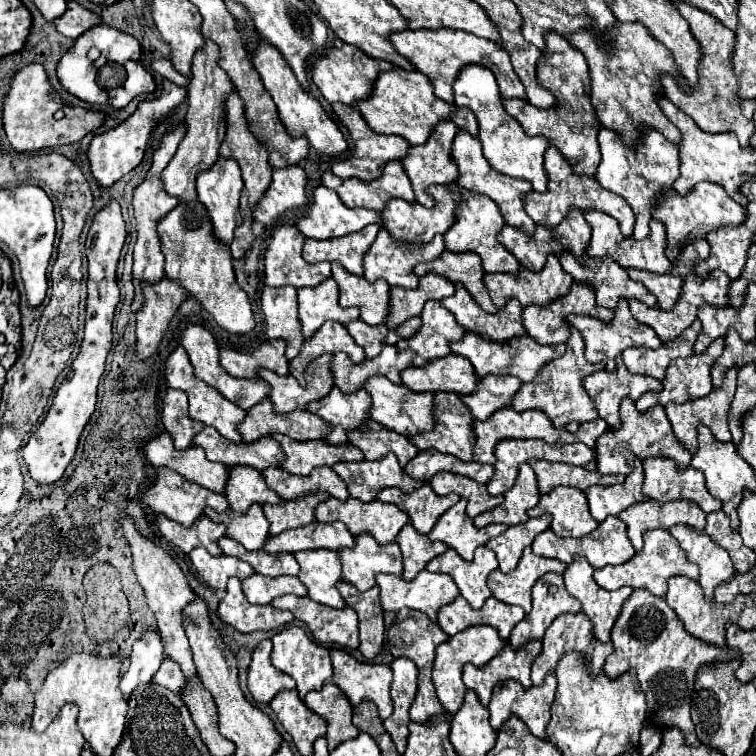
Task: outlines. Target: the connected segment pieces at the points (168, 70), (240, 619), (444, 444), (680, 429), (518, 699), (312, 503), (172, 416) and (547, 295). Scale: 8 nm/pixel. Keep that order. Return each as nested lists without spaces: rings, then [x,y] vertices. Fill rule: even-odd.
[[[168,59],[154,61],[154,63],[152,63],[152,69],[154,69],[156,73],[160,73],[164,79],[168,79],[168,81],[180,85],[180,87],[188,87],[188,83],[190,83],[190,79],[184,77],[184,75],[180,75],[180,73],[172,67],[172,63],[170,63]]]
[[[238,579],[228,581],[228,589],[224,599],[218,607],[218,617],[238,629],[240,633],[252,633],[252,631],[270,631],[270,629],[282,629],[290,621],[294,621],[294,615],[290,611],[276,609],[272,605],[252,605],[248,603],[242,583]]]
[[[456,393],[434,395],[436,427],[430,433],[414,435],[410,441],[420,449],[436,449],[458,457],[460,461],[474,459],[474,417],[468,405]],[[460,411],[460,413],[456,413]]]
[[[730,369],[724,377],[724,383],[720,389],[714,389],[706,399],[696,399],[694,403],[684,403],[684,405],[676,405],[672,403],[670,407],[666,407],[666,415],[672,423],[672,431],[676,435],[676,439],[690,451],[694,453],[696,451],[696,429],[698,429],[698,423],[706,425],[714,439],[726,443],[730,441],[730,429],[728,429],[728,411],[730,411],[730,403],[734,399],[734,391],[736,391],[736,375],[738,375],[738,369]]]
[[[548,675],[544,679],[542,687],[530,687],[530,691],[524,691],[520,683],[500,683],[500,687],[494,689],[494,695],[490,699],[488,711],[490,711],[490,725],[494,731],[502,727],[508,717],[516,715],[520,717],[532,735],[538,739],[546,739],[546,725],[550,721],[550,705],[554,701],[556,693],[556,675]]]
[[[310,495],[306,499],[280,503],[278,507],[264,507],[264,513],[270,521],[270,535],[280,535],[286,529],[314,523],[314,511],[324,499],[328,499],[328,495]]]
[[[168,389],[162,401],[162,423],[174,439],[176,449],[190,449],[194,445],[194,435],[202,431],[204,423],[190,419],[188,399],[180,389]]]
[[[550,257],[550,263],[548,263],[538,275],[534,275],[532,271],[526,271],[526,267],[522,267],[518,275],[510,275],[510,273],[490,275],[490,273],[486,273],[486,275],[484,275],[484,283],[486,283],[488,291],[490,291],[492,303],[494,303],[498,309],[506,307],[508,299],[518,299],[518,301],[522,303],[522,307],[528,307],[528,305],[548,307],[548,305],[550,305],[552,301],[556,301],[558,297],[564,297],[566,293],[570,293],[574,279],[570,279],[570,275],[564,273],[558,257]]]

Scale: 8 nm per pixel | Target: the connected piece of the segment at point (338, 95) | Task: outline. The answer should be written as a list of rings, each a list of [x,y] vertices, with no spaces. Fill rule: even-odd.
[[[344,43],[342,47],[334,47],[334,49],[326,51],[322,57],[318,57],[318,61],[312,67],[312,81],[316,83],[316,87],[320,89],[320,93],[324,95],[324,99],[328,103],[356,105],[358,101],[370,97],[378,75],[382,71],[390,71],[392,67],[394,65],[390,65],[388,61],[372,59],[366,53],[362,53],[358,47]]]

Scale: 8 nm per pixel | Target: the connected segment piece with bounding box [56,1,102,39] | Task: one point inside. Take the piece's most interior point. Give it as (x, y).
(76, 20)

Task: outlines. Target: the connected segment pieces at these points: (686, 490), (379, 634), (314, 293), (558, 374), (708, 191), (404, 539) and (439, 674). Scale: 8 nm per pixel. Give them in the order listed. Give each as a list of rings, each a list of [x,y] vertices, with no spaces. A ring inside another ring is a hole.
[[[648,459],[644,461],[644,497],[662,503],[676,499],[694,501],[704,513],[722,509],[722,503],[714,499],[708,489],[702,471],[688,467],[680,473],[670,459]]]
[[[338,581],[338,591],[348,607],[352,607],[358,613],[360,619],[360,653],[372,661],[384,645],[384,611],[380,607],[378,587],[370,591],[354,591],[350,583]]]
[[[332,277],[316,287],[298,289],[298,315],[306,339],[310,339],[326,321],[348,325],[360,319],[358,309],[342,309],[338,305],[338,285]]]
[[[572,329],[572,337],[566,343],[566,355],[562,359],[542,367],[542,371],[538,373],[538,377],[534,381],[524,383],[518,391],[518,395],[514,397],[512,407],[518,413],[532,411],[532,409],[542,411],[548,415],[548,419],[558,429],[566,429],[566,425],[570,421],[576,421],[576,423],[594,421],[598,417],[598,413],[594,411],[594,405],[590,403],[590,397],[586,395],[584,379],[596,371],[602,371],[602,363],[588,363],[584,359],[584,339],[582,339],[582,335],[578,335],[576,329]]]
[[[700,183],[700,187],[694,187],[694,193],[690,195],[678,195],[676,191],[666,193],[660,203],[654,207],[654,219],[662,221],[666,227],[666,237],[668,237],[668,249],[666,255],[672,263],[678,261],[680,251],[684,245],[704,239],[708,231],[716,231],[720,227],[738,227],[746,221],[746,209],[738,203],[734,203],[726,191],[716,185],[716,183]]]
[[[410,523],[400,531],[396,543],[400,545],[402,559],[404,559],[404,579],[412,581],[420,571],[424,571],[426,563],[438,555],[442,555],[448,545],[440,541],[432,541],[428,535],[416,533]]]
[[[468,627],[466,631],[450,637],[446,643],[442,643],[438,647],[432,681],[434,681],[438,699],[448,713],[454,715],[454,711],[458,711],[462,705],[462,669],[464,669],[464,665],[472,663],[476,667],[484,667],[504,649],[504,645],[506,645],[506,641],[500,639],[500,635],[498,635],[498,631],[494,631],[494,627]]]

